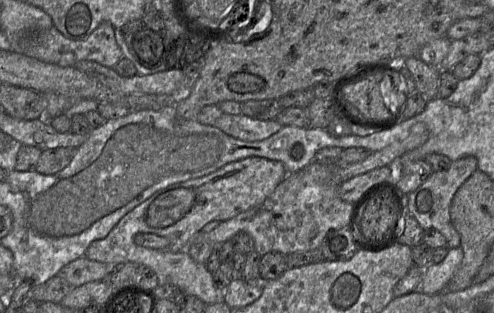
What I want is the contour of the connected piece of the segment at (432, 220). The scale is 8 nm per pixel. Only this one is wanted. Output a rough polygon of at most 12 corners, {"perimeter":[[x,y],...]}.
{"perimeter":[[466,156],[433,172],[408,194],[408,211],[423,229],[461,244],[450,218],[456,191],[477,170]]}

